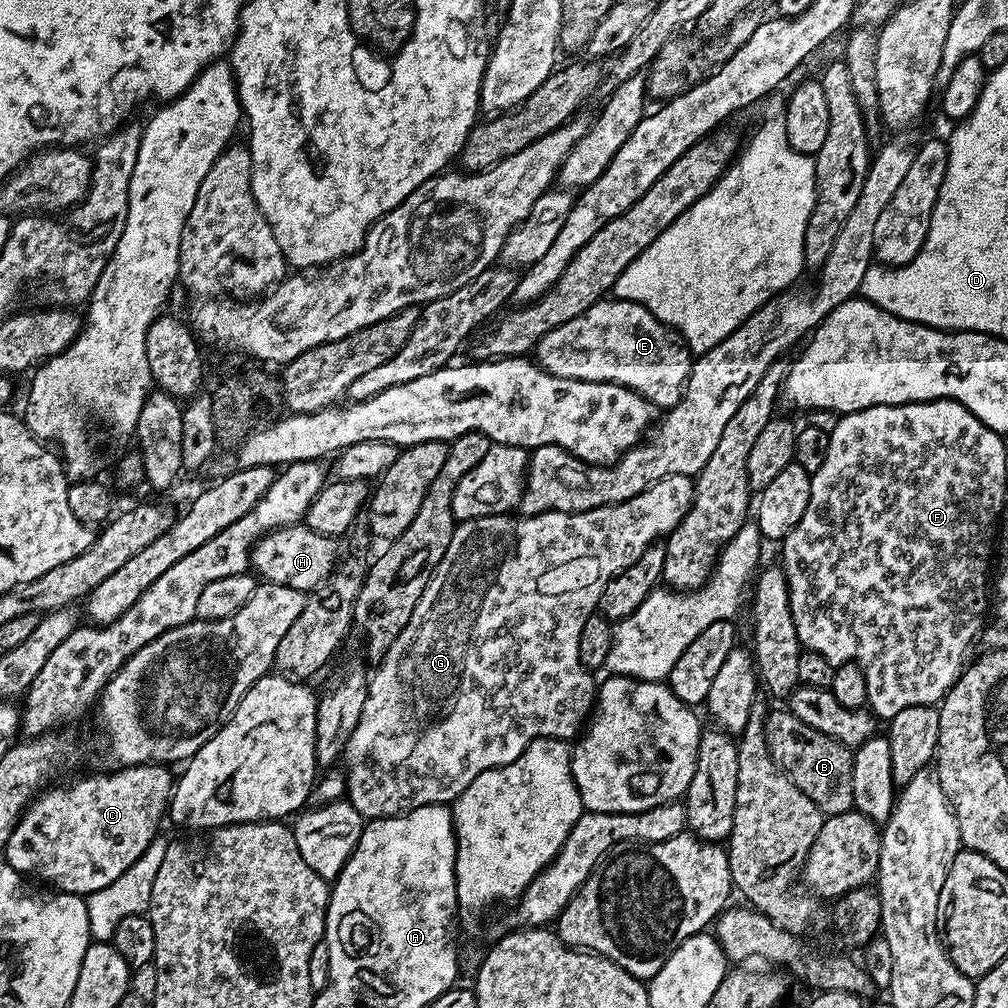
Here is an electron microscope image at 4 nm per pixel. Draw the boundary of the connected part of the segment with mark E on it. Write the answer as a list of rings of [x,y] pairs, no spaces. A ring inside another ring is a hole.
[[[605,298],[590,306],[590,310],[578,314],[578,318],[550,330],[550,334],[546,334],[536,343],[534,359],[540,367],[558,378],[621,384],[642,394],[657,409],[667,410],[674,407],[684,396],[694,354],[684,343],[684,337],[663,324],[654,314],[650,314],[646,306],[635,304],[632,300]]]

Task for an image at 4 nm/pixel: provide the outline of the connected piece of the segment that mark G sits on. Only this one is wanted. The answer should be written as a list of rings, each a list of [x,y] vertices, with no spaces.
[[[674,474],[673,476],[662,478],[658,482],[654,482],[654,486],[642,490],[642,494],[638,494],[626,502],[598,506],[594,510],[586,510],[585,512],[540,512],[537,516],[505,514],[502,516],[487,516],[486,518],[478,518],[477,520],[459,521],[454,530],[454,534],[450,538],[450,546],[446,550],[442,562],[438,562],[436,573],[430,578],[426,590],[422,590],[422,598],[418,598],[418,606],[414,606],[414,614],[410,614],[410,622],[406,622],[406,626],[394,637],[392,644],[385,650],[384,655],[379,657],[377,664],[380,665],[377,666],[376,672],[374,668],[368,681],[366,706],[362,710],[362,718],[358,718],[358,726],[354,726],[354,734],[350,734],[350,742],[346,742],[346,750],[342,757],[342,768],[346,773],[346,799],[349,804],[354,806],[354,810],[358,810],[358,814],[368,820],[381,820],[384,816],[402,816],[404,813],[414,810],[418,806],[430,806],[431,804],[451,805],[460,797],[462,790],[466,790],[466,786],[470,786],[470,782],[474,782],[474,778],[478,778],[478,774],[482,774],[491,768],[501,768],[504,764],[514,762],[514,758],[518,758],[518,754],[522,754],[522,750],[526,750],[526,746],[530,742],[534,742],[538,738],[554,738],[555,740],[571,741],[573,737],[581,731],[585,721],[589,719],[590,713],[594,708],[594,701],[598,695],[597,681],[592,681],[593,673],[589,671],[589,669],[584,668],[578,658],[578,637],[582,634],[582,625],[586,623],[586,618],[590,618],[597,611],[600,599],[602,598],[602,590],[606,590],[608,583],[610,583],[619,572],[626,570],[634,562],[638,562],[638,558],[642,558],[645,550],[652,544],[657,543],[661,538],[668,537],[668,535],[680,525],[682,518],[686,518],[686,514],[692,505],[693,489],[693,477]]]

